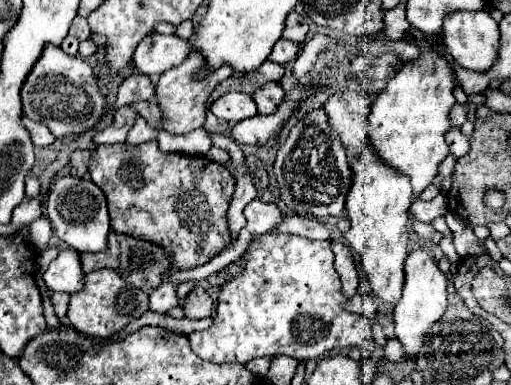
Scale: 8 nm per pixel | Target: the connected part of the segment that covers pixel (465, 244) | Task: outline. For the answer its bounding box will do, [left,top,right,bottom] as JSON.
[446,213,486,257]

